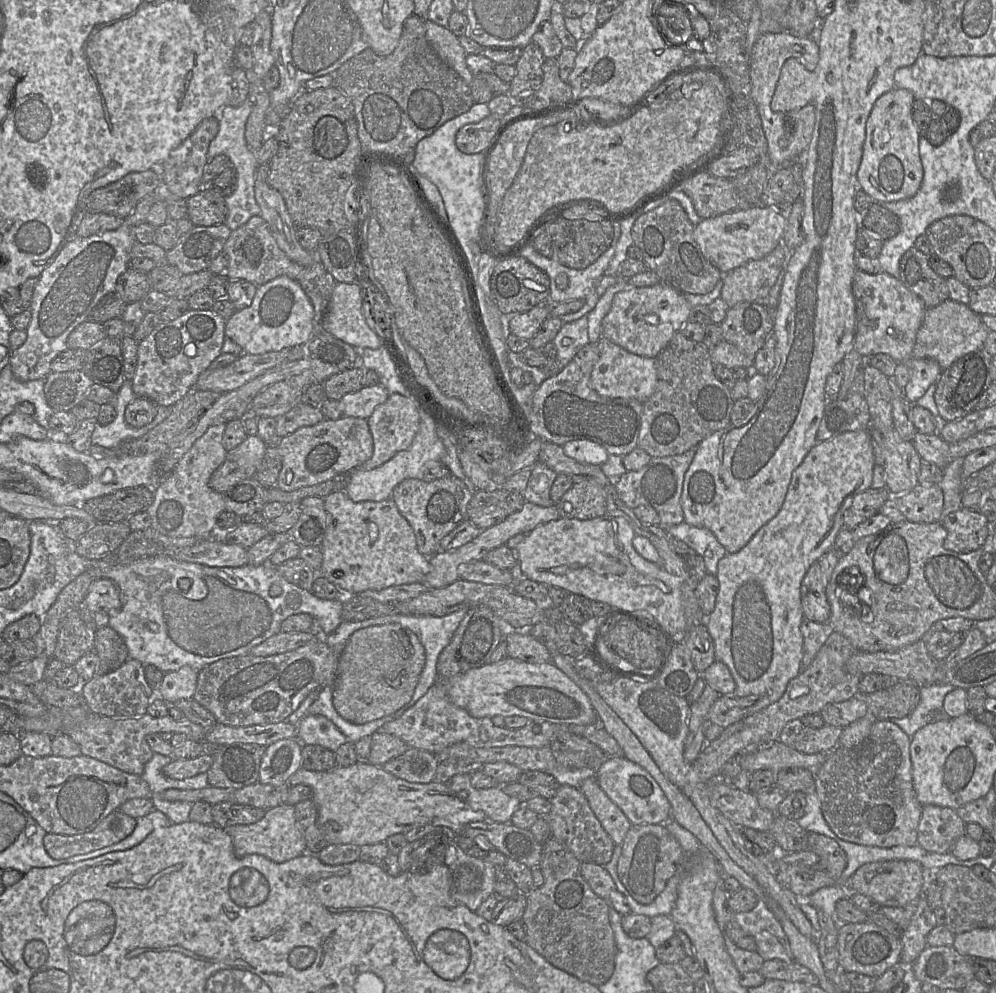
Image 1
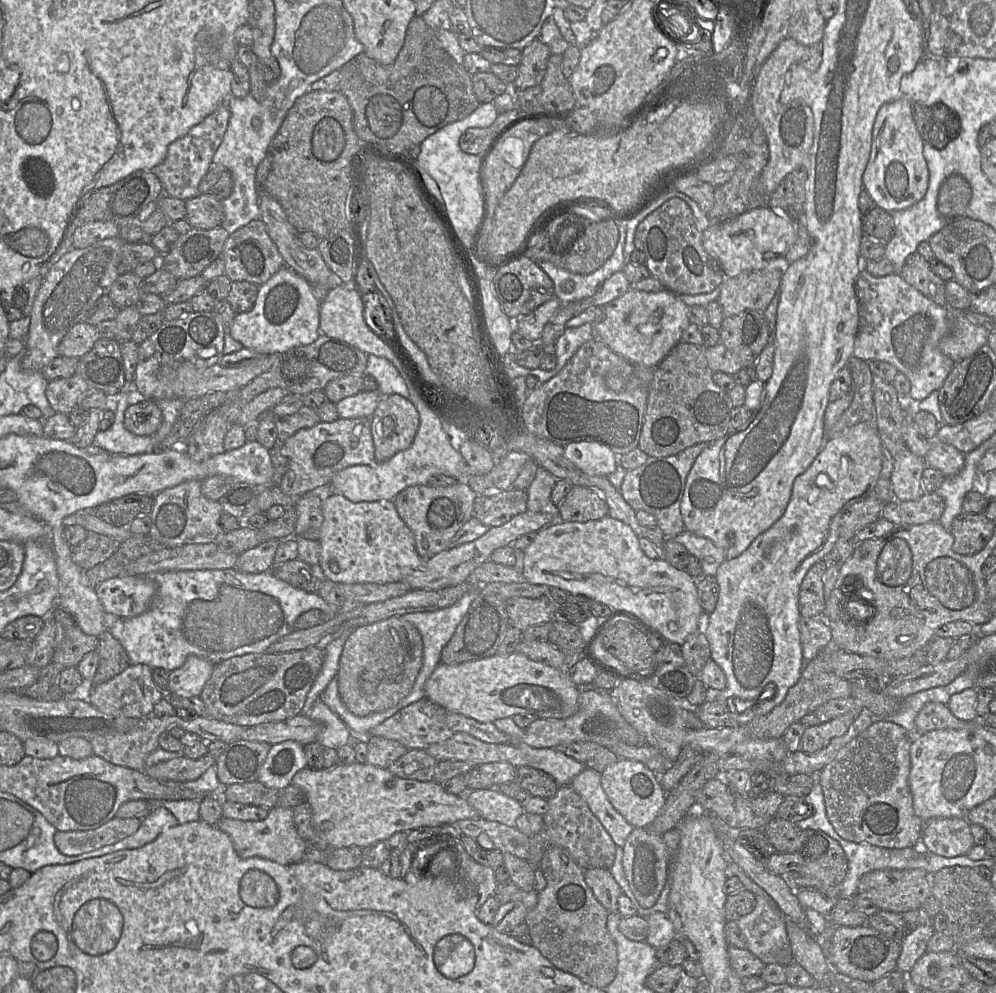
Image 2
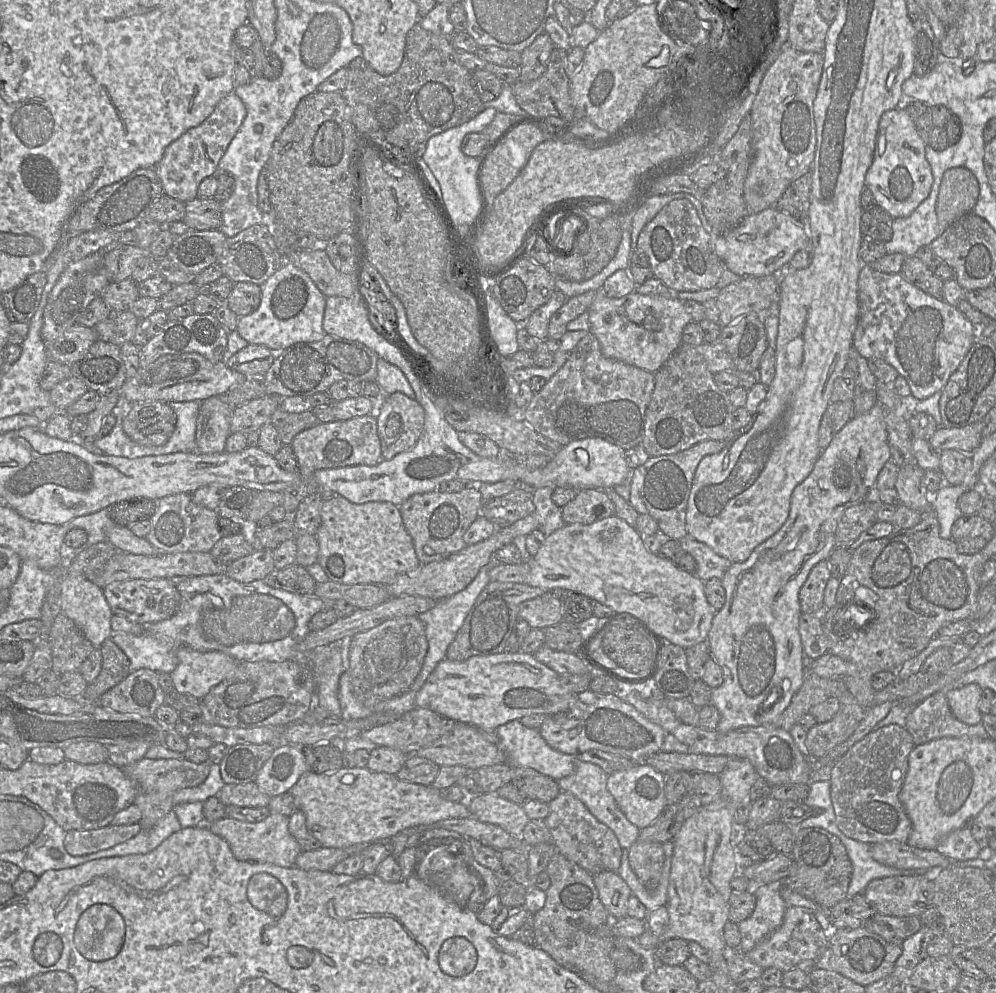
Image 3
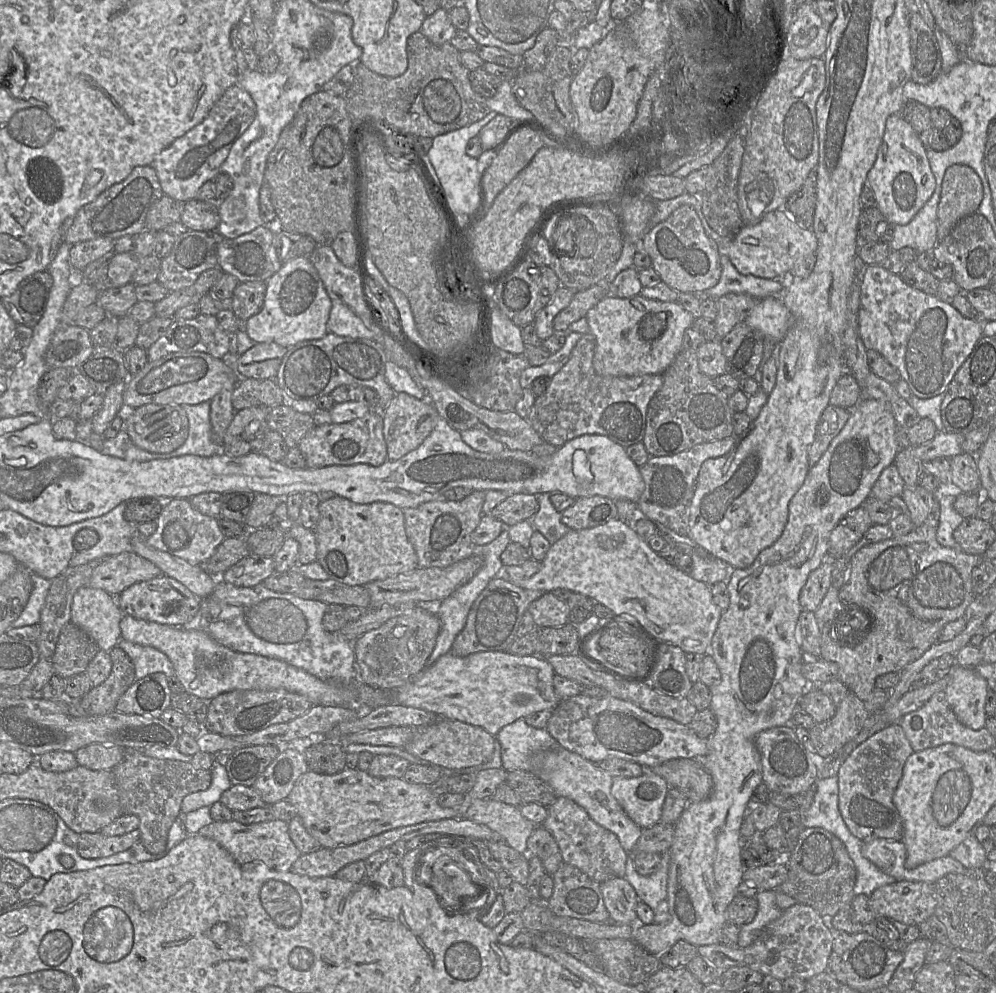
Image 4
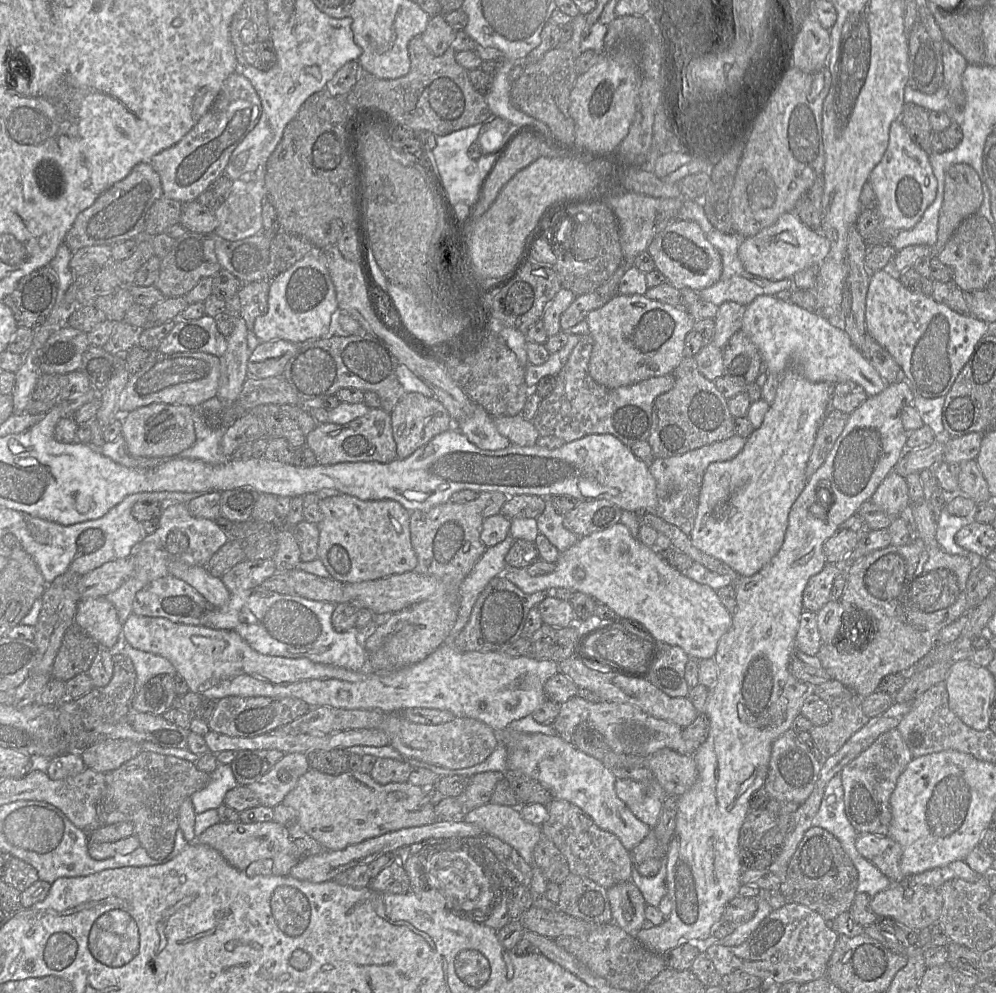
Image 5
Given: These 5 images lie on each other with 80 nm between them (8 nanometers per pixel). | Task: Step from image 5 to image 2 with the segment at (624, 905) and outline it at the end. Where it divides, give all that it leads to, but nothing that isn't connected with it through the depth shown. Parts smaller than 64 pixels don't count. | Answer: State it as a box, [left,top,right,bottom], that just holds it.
[584,868,623,913]

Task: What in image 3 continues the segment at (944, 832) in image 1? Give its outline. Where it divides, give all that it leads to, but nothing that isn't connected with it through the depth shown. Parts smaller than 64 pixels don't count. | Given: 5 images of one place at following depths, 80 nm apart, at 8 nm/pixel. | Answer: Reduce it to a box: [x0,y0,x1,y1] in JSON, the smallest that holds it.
[936,826,980,862]

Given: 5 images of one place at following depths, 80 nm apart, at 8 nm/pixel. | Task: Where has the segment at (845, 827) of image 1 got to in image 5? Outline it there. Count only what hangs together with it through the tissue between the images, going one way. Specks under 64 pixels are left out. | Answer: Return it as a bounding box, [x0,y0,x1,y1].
[840,728,912,836]

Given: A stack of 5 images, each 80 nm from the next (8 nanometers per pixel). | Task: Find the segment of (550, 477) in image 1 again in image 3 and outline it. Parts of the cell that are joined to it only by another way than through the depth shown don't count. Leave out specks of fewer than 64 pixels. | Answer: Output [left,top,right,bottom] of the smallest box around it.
[532,487,562,536]

